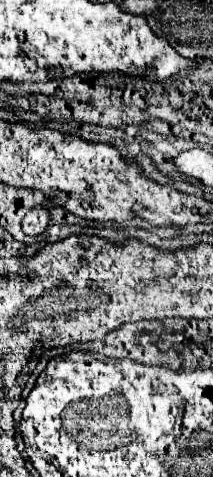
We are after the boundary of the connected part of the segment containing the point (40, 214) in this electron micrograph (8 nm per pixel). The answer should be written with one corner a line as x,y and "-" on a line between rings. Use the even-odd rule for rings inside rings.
32,208
22,220
22,231
28,236
40,236
50,224
50,208

